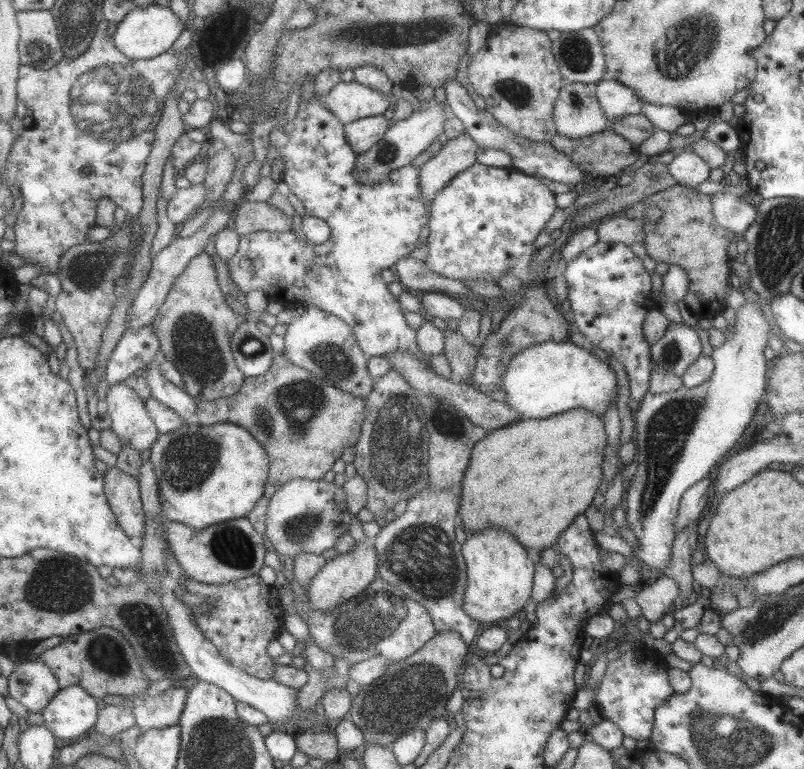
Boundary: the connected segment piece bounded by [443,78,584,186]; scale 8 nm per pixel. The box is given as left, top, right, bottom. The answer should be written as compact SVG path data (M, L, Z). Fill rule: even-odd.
M450 78L444 84L443 90L446 94L444 103L447 111L461 121L464 133L473 139L478 148L503 150L511 157L511 166L518 171L528 174L528 176L540 176L541 178L557 181L558 184L567 186L582 186L584 172L572 162L570 156L554 153L550 142L527 140L511 132L511 130L499 124L492 117L492 114L489 114L489 111L477 108L473 100L467 95L467 90L453 78Z

